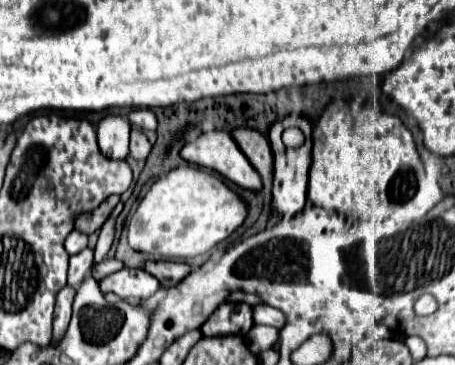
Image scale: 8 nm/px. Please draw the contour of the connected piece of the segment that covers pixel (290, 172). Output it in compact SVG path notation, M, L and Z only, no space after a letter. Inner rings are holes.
M286 117L278 123L274 123L270 127L270 145L272 145L272 153L274 153L274 199L272 199L272 217L280 217L280 219L290 219L294 215L298 215L304 205L306 205L306 185L308 185L308 169L310 169L310 149L312 149L312 139L310 139L310 123L304 117ZM284 127L300 127L300 131L304 133L306 141L302 147L298 149L288 149L282 145L280 135L284 131Z

